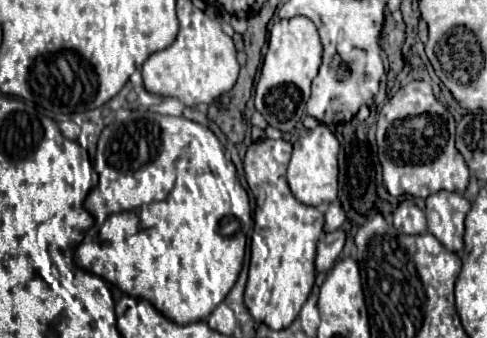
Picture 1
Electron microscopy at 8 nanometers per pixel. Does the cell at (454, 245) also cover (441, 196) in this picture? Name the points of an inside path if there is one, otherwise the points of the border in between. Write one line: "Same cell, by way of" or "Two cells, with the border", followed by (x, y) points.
Same cell, by way of (445, 222)

